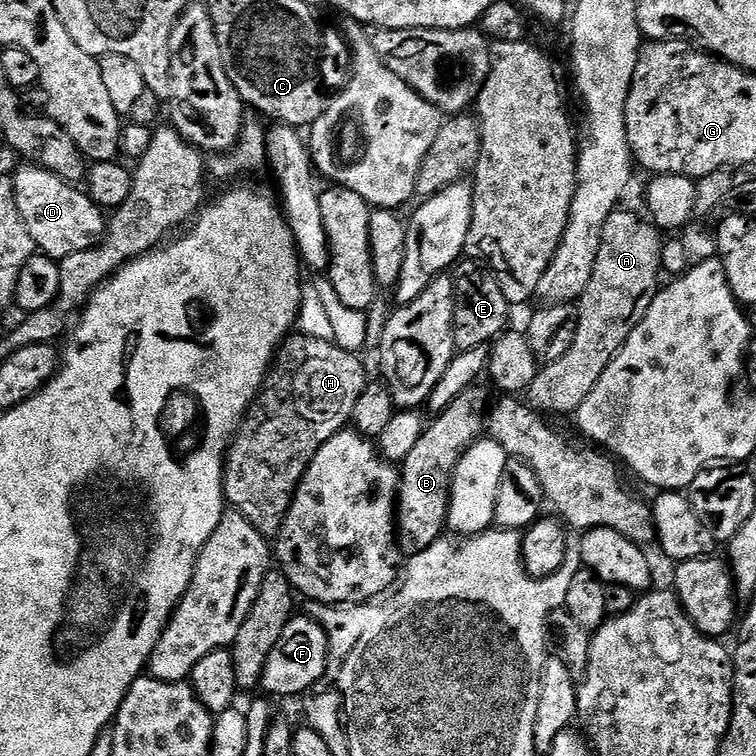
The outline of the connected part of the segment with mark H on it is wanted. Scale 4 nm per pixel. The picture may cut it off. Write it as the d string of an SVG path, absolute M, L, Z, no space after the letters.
M299 334L289 335L284 343L280 345L274 357L274 363L264 378L263 388L256 393L255 401L248 408L243 420L240 421L240 427L237 428L231 444L228 445L228 451L224 458L224 498L235 511L242 513L266 538L275 537L276 533L279 532L280 524L286 518L286 514L292 505L292 496L296 493L300 480L306 474L308 464L314 458L314 454L318 454L318 450L322 450L322 446L326 442L330 442L330 438L334 438L334 434L345 431L349 427L358 397L361 396L365 386L370 383L370 376L364 373L364 364L359 360L360 358L357 353L347 352L330 341Z

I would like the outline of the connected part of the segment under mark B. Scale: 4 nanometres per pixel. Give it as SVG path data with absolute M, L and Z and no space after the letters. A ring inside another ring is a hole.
M481 386L468 387L459 394L450 406L433 419L425 427L422 438L418 438L418 443L414 445L414 450L406 454L399 469L400 491L398 493L398 508L401 513L412 512L412 544L413 549L419 550L430 546L435 540L441 539L445 535L448 522L448 500L452 496L452 476L456 472L456 467L460 461L460 453L464 452L477 440L485 435L490 411L490 399L488 400L489 389Z

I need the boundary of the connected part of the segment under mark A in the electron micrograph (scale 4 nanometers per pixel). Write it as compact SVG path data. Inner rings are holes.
M617 210L606 218L606 226L602 230L602 242L598 246L598 258L594 262L594 274L590 274L590 283L586 285L586 290L580 296L575 305L576 310L576 333L574 342L570 342L570 350L558 358L558 362L550 362L543 365L539 374L534 378L534 382L529 386L526 393L527 403L531 404L537 412L549 414L557 412L558 415L575 414L586 402L590 390L598 386L598 378L606 374L606 366L614 362L614 358L622 350L626 338L642 322L646 310L650 310L650 302L654 302L657 292L662 287L662 269L660 267L661 241L644 240L644 228L640 225L640 220L632 212Z

